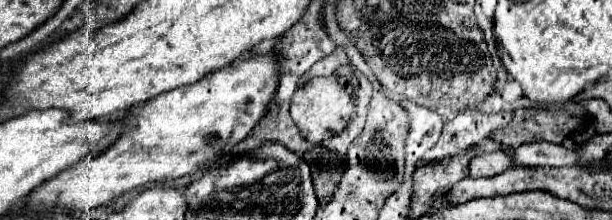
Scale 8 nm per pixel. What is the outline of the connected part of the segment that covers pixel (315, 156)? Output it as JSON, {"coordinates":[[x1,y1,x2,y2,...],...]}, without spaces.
{"coordinates":[[313,144,313,148,303,154,303,158,311,166,311,178,319,202,327,204,347,168,345,154,323,144]]}

